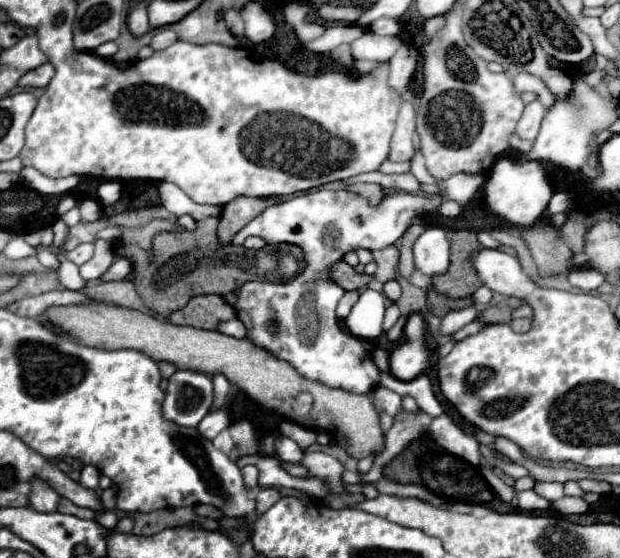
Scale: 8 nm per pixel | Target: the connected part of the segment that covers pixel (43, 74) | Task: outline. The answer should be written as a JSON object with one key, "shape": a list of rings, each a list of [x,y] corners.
{"shape":[[[45,63],[37,69],[31,69],[29,73],[25,73],[19,81],[21,87],[47,87],[47,83],[51,81],[51,77],[55,75],[55,69],[51,63]]]}

